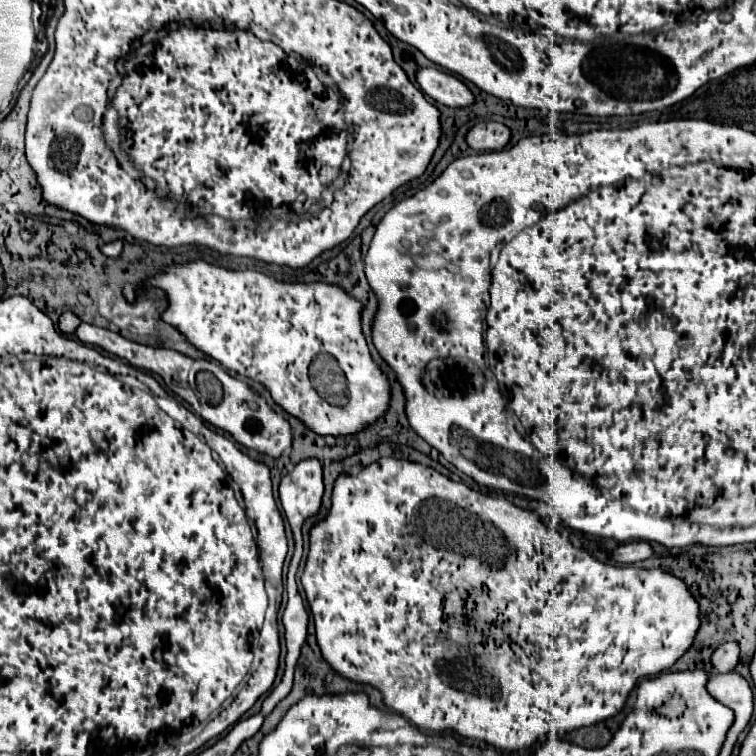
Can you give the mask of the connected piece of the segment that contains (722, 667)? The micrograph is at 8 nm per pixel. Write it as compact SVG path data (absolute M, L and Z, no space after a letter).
M735 642L719 644L711 654L711 664L715 672L733 672L737 662L739 662L739 646Z

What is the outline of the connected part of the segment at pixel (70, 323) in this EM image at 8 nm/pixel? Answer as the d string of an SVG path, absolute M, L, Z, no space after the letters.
M63 312L63 314L59 316L59 330L61 330L63 334L73 334L79 324L81 324L81 320L79 320L73 312Z

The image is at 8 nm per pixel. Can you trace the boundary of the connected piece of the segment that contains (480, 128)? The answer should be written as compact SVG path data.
M479 122L467 132L465 142L469 144L469 148L473 148L477 152L487 152L487 150L505 148L509 138L511 138L511 132L509 132L509 128L505 124Z

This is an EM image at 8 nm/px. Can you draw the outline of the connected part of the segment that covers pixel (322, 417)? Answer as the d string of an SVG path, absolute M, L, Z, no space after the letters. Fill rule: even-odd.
M205 260L165 266L161 274L151 276L143 286L165 292L169 302L167 310L161 314L165 324L173 326L191 346L223 364L227 370L263 384L275 404L301 420L311 432L333 438L357 434L375 424L389 410L391 386L387 374L371 358L361 332L363 304L341 286L323 282L279 282L257 270L227 270L207 264Z

